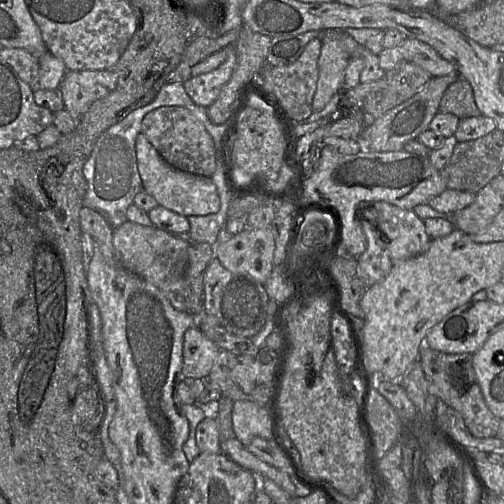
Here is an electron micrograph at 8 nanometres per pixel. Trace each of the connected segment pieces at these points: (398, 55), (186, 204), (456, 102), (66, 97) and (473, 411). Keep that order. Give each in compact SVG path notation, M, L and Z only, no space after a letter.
M405 38L398 46L383 49L378 55L379 66L384 71L393 69L400 62L410 62L420 66L432 77L457 73L456 66L443 59L430 45Z
M140 132L136 138L137 168L142 191L156 199L158 205L183 216L203 216L218 212L220 199L210 177L194 175L168 164Z
M461 77L445 90L440 100L438 112L453 114L459 119L482 115L475 103L471 84Z
M67 71L60 83L65 109L74 118L80 118L94 101L109 95L110 91L99 84L83 87L78 83L79 71Z
M424 345L420 349L418 360L429 381L429 392L455 410L462 417L472 435L485 438L495 437L500 419L491 412L484 400L475 376L472 355L468 353L448 354Z

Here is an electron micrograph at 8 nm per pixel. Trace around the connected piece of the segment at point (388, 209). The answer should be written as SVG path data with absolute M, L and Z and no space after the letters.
M385 201L361 202L360 207L360 225L366 237L366 249L359 255L357 260L357 275L366 288L380 282L391 270L391 268L400 261L415 257L427 250L431 238L425 231L424 221L420 219L413 210L406 210Z

